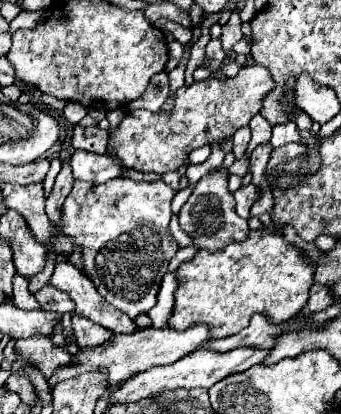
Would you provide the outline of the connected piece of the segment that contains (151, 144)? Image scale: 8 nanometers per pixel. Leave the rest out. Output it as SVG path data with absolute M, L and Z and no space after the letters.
M258 64L252 68L240 68L236 78L206 78L192 86L180 86L174 94L174 106L170 112L152 114L148 110L134 110L132 114L126 114L118 130L110 134L108 148L118 154L124 166L134 170L158 174L178 170L192 150L230 138L240 126L246 126L260 110L266 92L272 88L270 72Z

